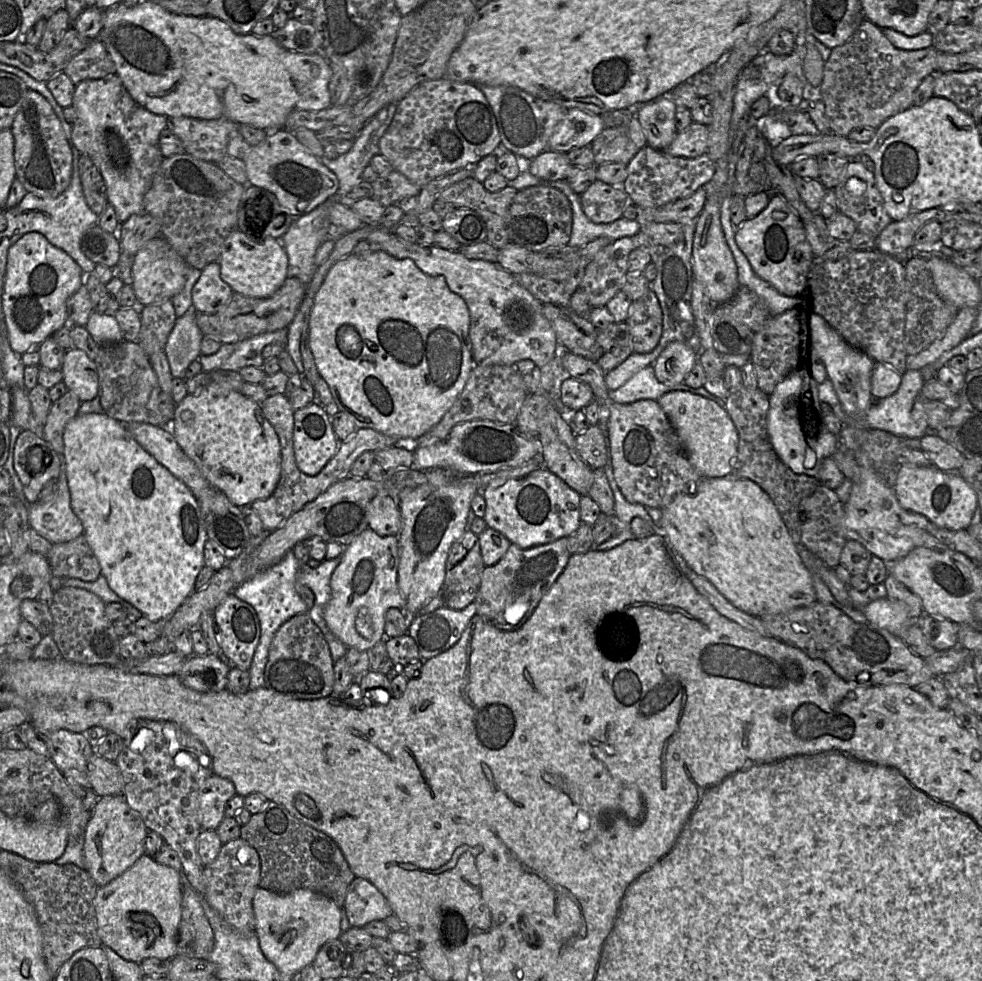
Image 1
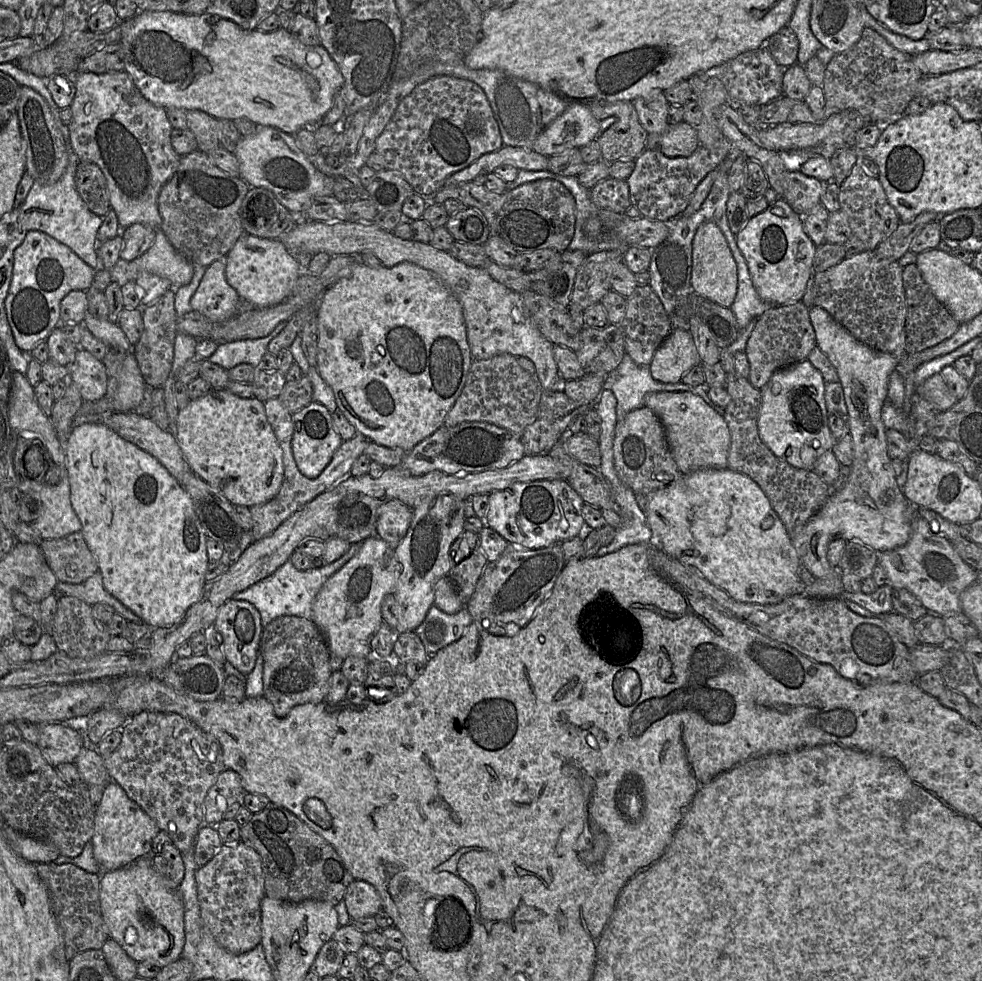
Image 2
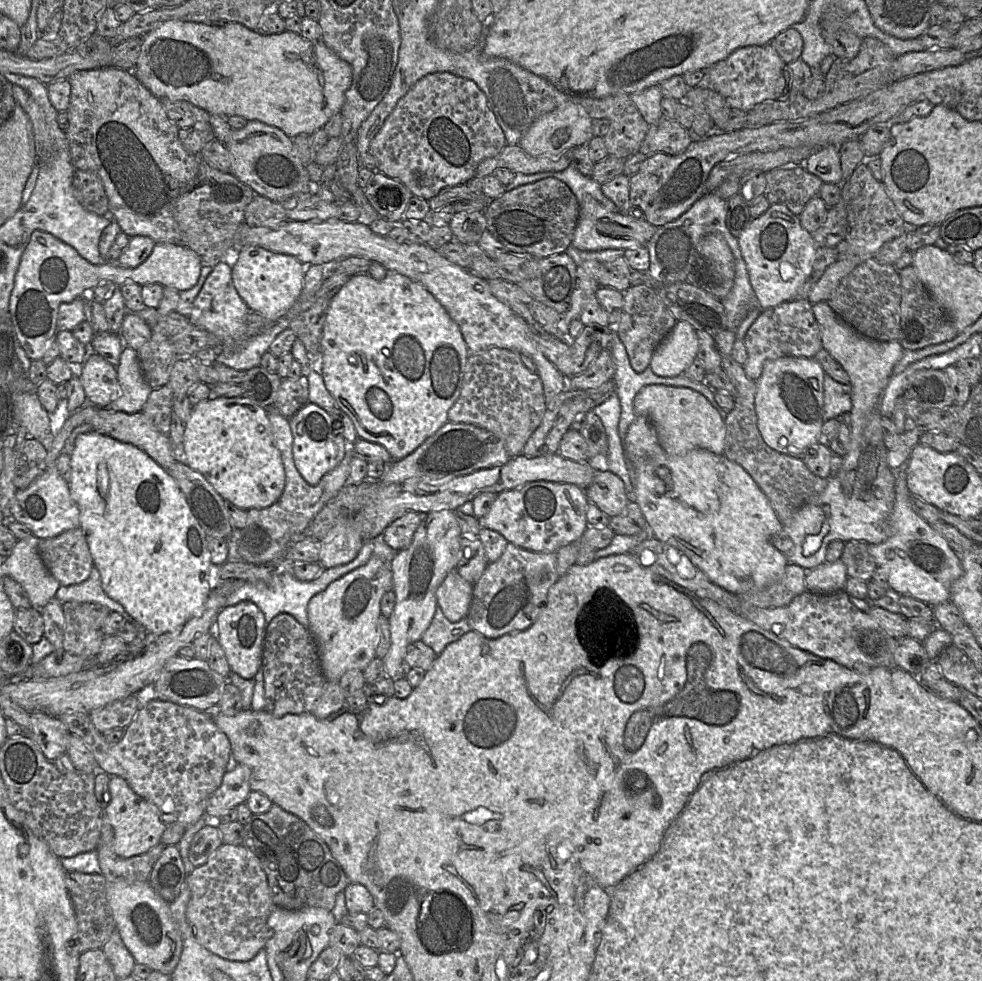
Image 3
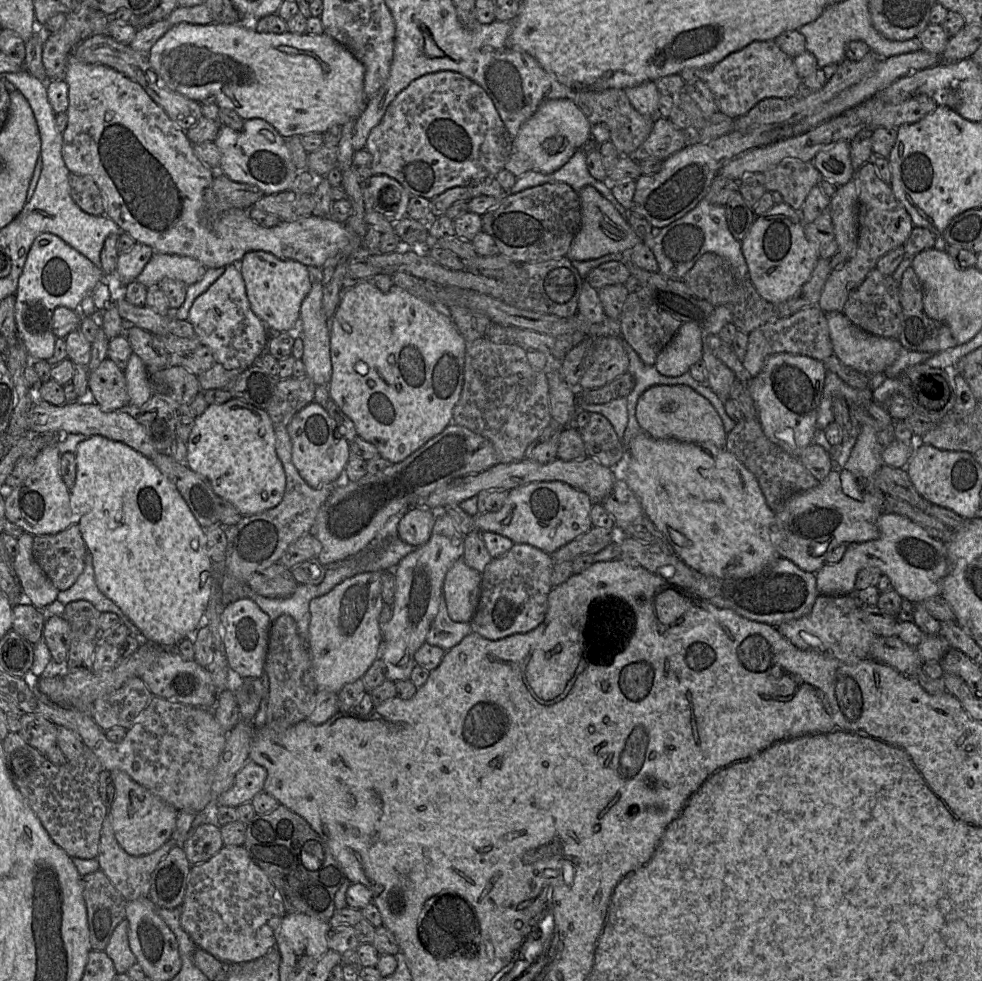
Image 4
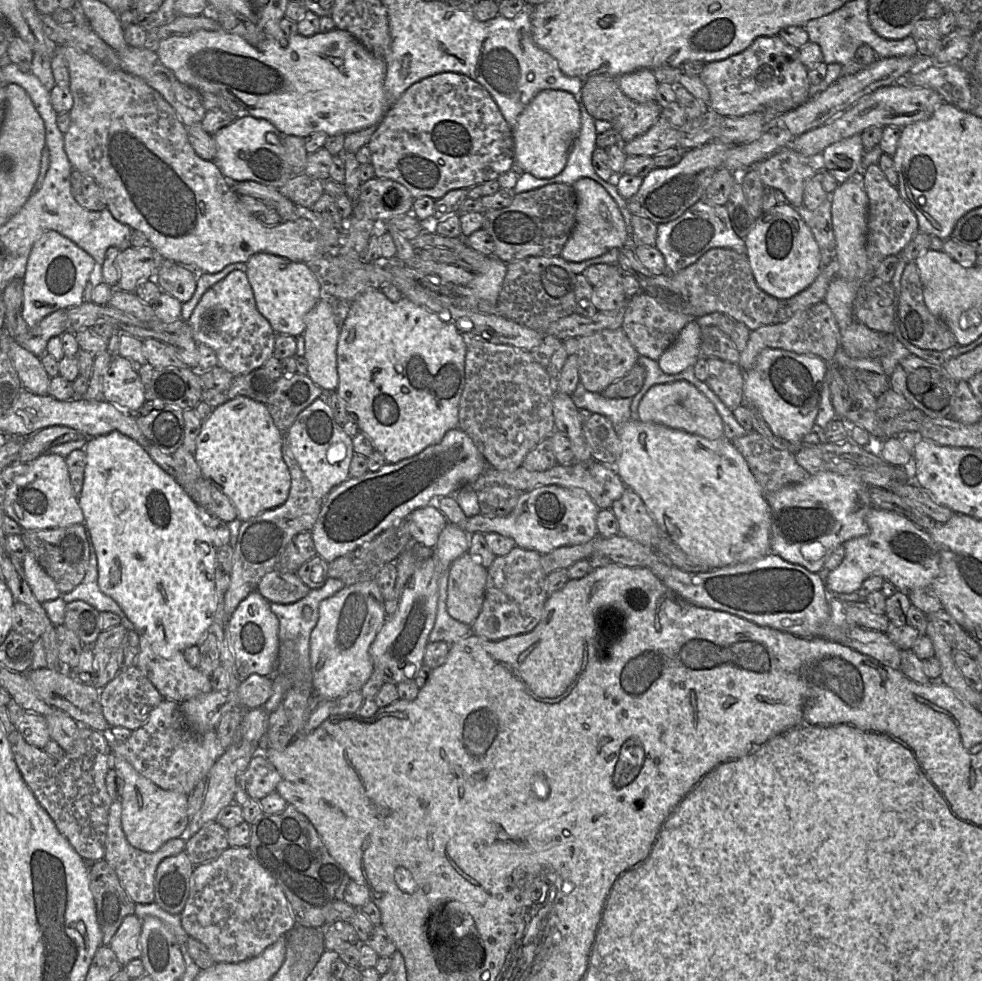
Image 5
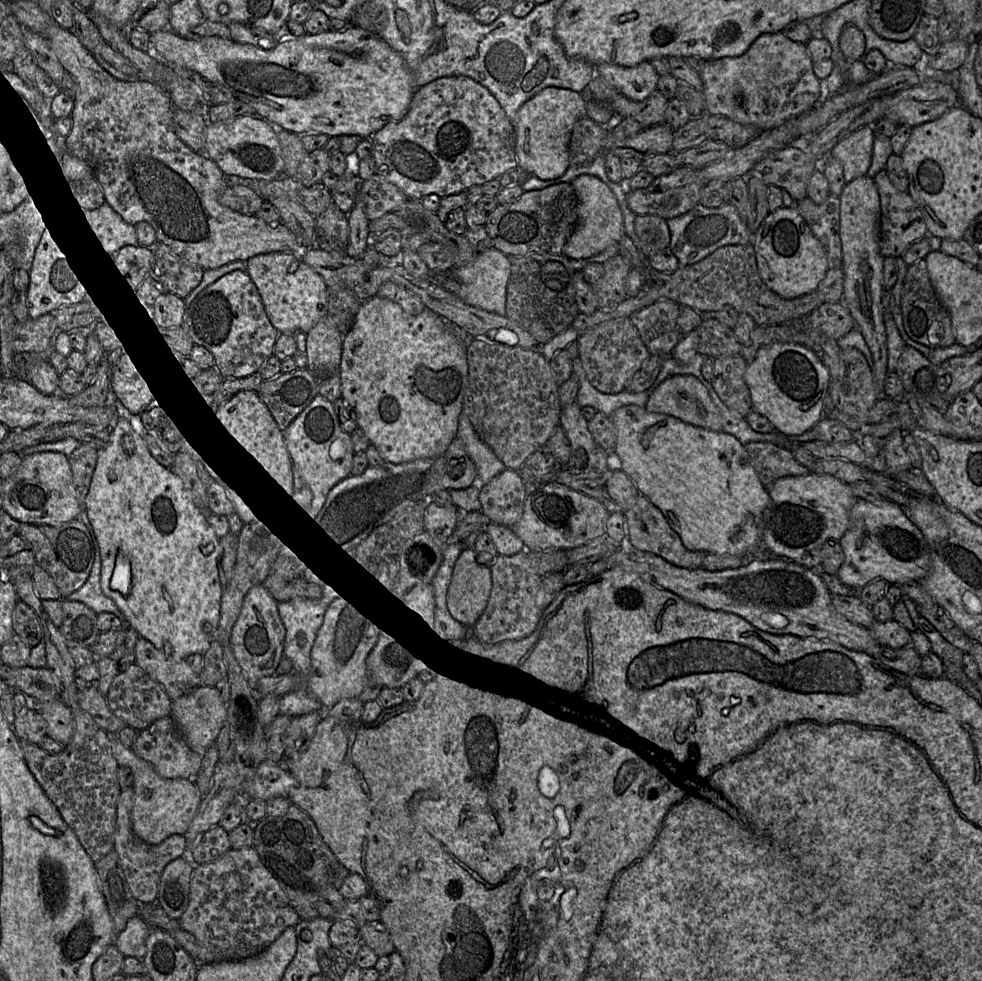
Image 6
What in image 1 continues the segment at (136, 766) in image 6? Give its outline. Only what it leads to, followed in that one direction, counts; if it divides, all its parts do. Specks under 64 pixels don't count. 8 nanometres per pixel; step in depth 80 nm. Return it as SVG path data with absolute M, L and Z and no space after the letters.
M123 794L99 798L83 835L85 870L98 887L108 884L145 855L144 842L149 831L141 815L128 805Z

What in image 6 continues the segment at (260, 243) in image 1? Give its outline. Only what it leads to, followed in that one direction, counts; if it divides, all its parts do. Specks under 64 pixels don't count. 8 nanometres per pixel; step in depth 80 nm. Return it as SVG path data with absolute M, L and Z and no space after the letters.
M262 253L246 263L246 272L258 289L265 312L280 333L307 333L327 315L328 287L321 275L303 262L301 253Z

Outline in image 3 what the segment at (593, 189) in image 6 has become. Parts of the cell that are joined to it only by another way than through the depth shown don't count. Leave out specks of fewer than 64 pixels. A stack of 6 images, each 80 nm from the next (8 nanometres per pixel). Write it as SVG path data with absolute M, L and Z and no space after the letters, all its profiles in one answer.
M585 195L579 204L579 219L571 245L581 251L605 249L627 250L646 246L657 228L646 219L636 220L625 213L613 213L603 207L590 195Z

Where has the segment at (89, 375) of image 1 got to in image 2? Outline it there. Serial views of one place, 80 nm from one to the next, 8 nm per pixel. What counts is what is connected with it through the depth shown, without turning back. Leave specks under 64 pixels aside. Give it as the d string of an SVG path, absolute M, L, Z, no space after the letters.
M80 347L69 366L68 381L76 385L84 401L98 401L104 398L107 392L108 376L105 365Z

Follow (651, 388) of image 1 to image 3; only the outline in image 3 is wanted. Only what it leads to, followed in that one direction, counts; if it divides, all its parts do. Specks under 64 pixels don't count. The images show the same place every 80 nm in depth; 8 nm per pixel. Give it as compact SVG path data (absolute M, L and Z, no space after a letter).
M617 332L614 334L613 341L612 341L612 347L611 347L611 353L615 362L615 373L613 376L613 381L615 383L615 392L619 397L620 404L621 404L621 414L619 419L619 437L622 441L625 439L625 436L627 434L628 428L631 425L631 423L634 421L636 414L634 411L634 398L638 394L638 392L648 385L653 384L662 384L667 386L673 386L673 387L686 387L689 389L692 389L700 394L702 394L714 407L714 409L720 414L720 416L725 421L726 418L726 412L718 405L714 398L714 390L710 388L705 382L695 382L688 377L686 377L684 374L681 374L677 377L661 377L657 376L650 366L648 366L643 372L638 373L636 372L630 363L626 348L622 341L620 340Z

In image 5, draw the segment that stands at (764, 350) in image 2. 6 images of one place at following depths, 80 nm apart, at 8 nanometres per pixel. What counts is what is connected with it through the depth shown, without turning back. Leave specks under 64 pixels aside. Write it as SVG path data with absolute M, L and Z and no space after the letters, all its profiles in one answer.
M821 302L798 312L783 323L768 325L751 331L746 348L740 353L739 366L744 372L751 370L760 352L766 348L782 349L797 354L814 355L829 365L833 363L840 343L841 330L837 320L829 306Z

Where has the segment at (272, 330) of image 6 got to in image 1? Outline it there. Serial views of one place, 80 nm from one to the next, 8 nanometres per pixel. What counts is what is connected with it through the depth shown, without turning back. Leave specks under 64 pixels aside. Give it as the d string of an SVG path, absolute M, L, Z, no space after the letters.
M218 261L201 270L201 276L192 289L193 308L198 313L214 314L231 299L234 291L222 280Z

